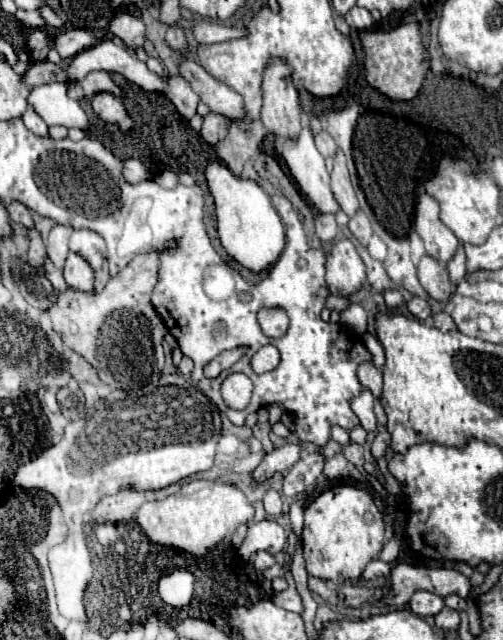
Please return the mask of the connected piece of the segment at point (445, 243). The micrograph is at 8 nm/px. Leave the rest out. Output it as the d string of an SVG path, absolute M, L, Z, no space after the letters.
M419 192L419 198L417 198L415 230L423 238L427 254L433 256L435 260L447 262L455 254L459 240L441 222L441 218L439 218L439 204L427 192Z

